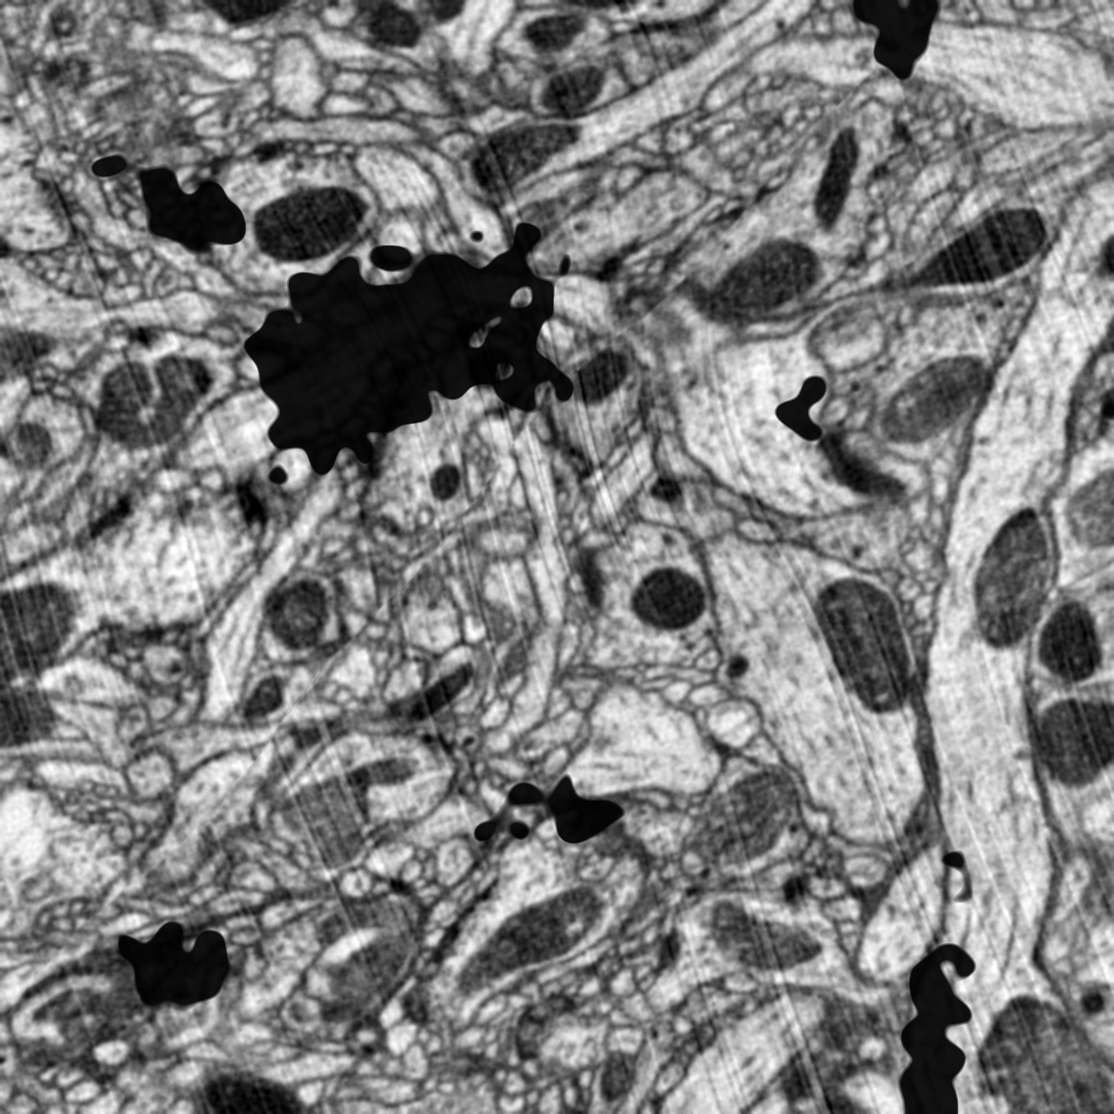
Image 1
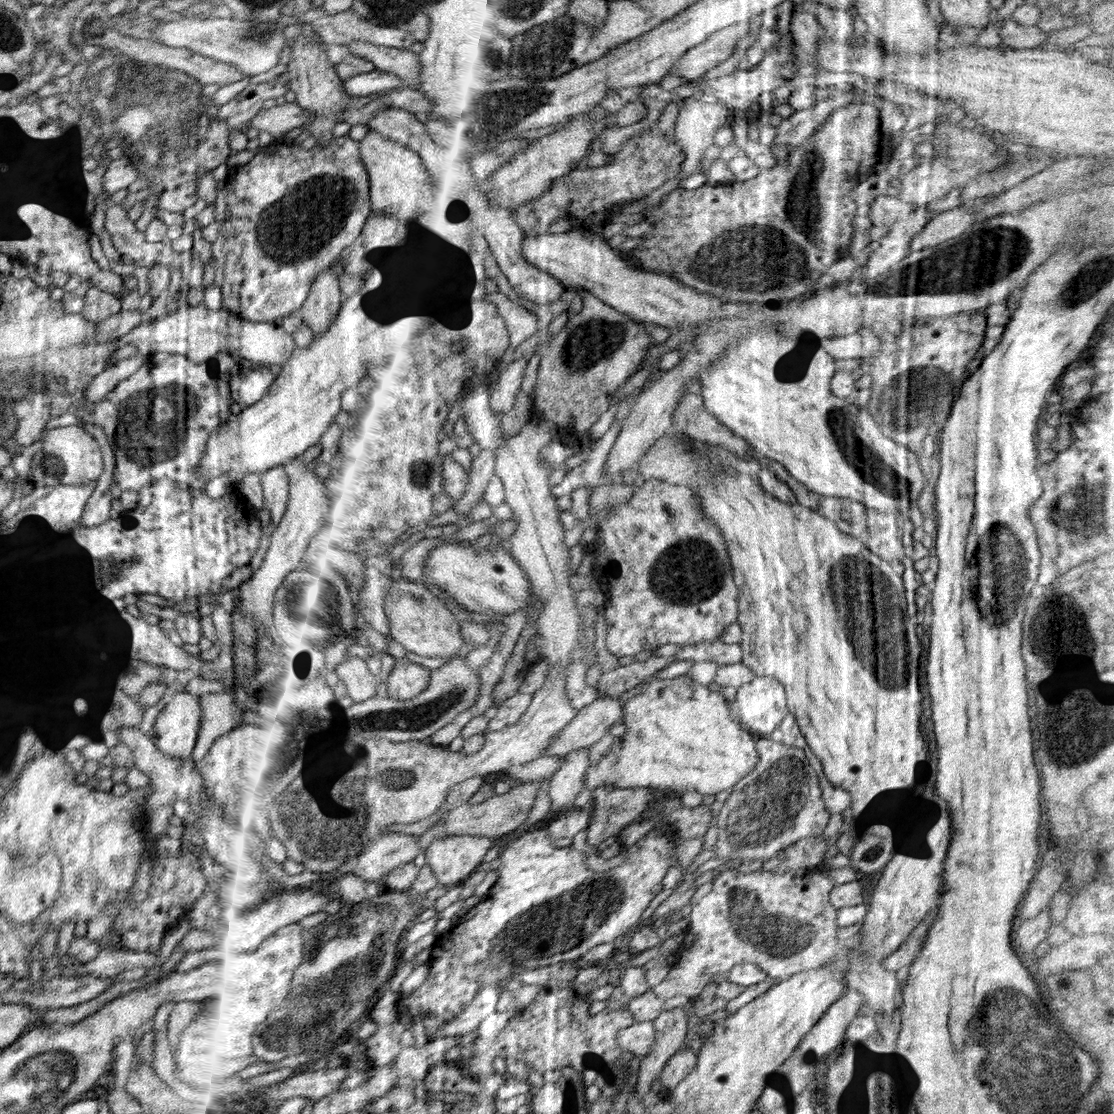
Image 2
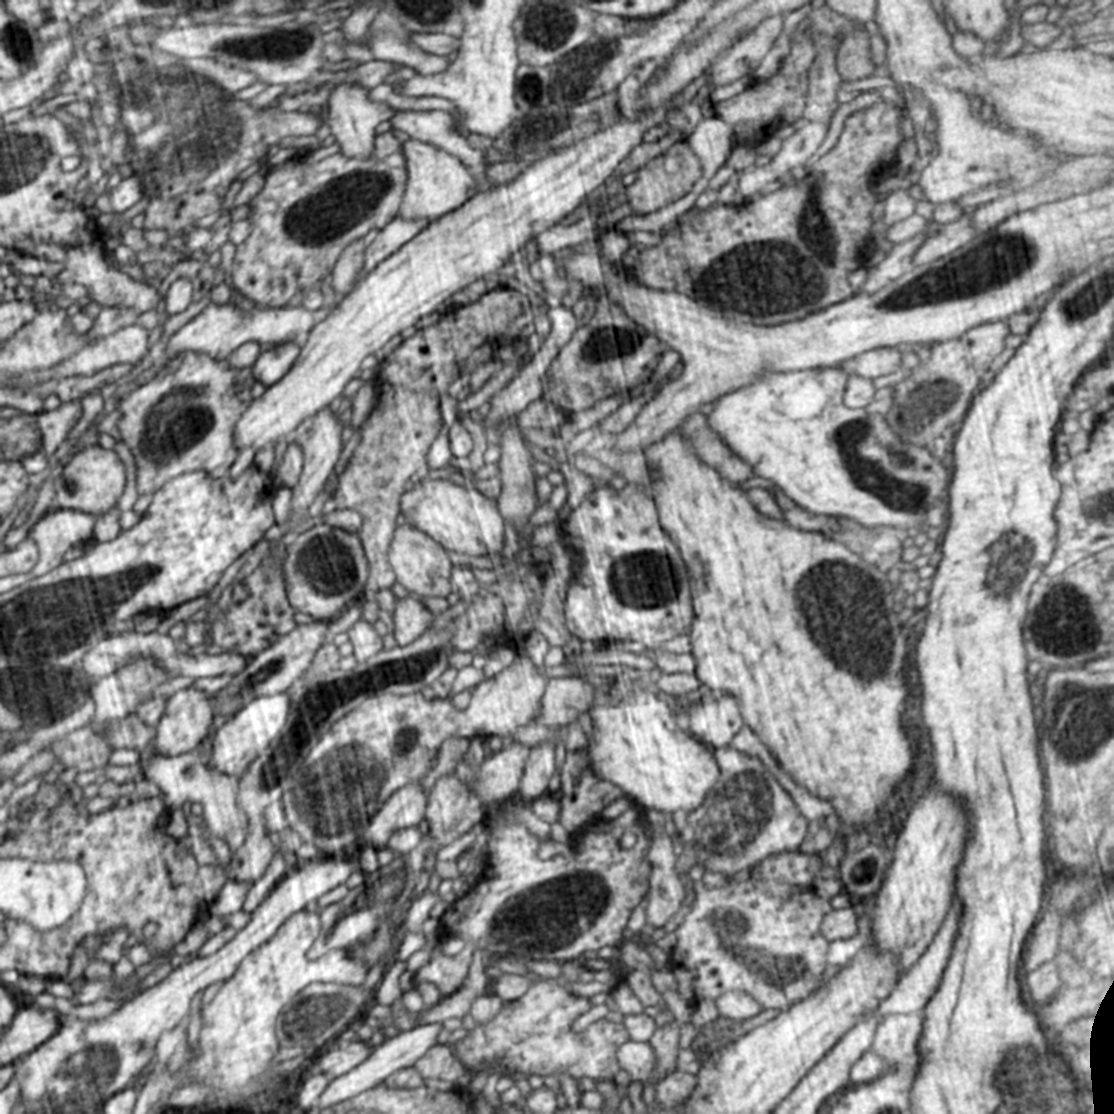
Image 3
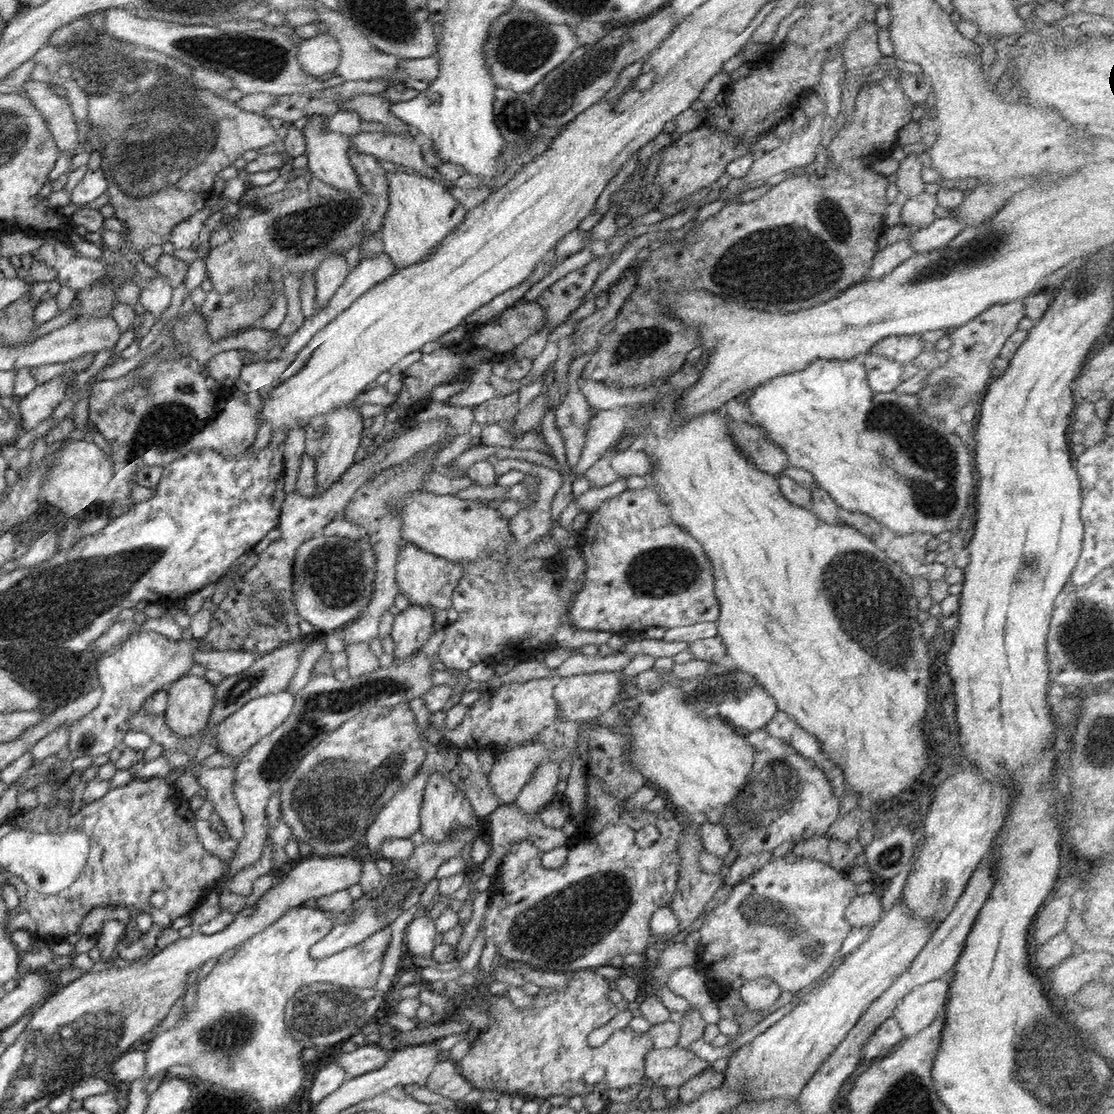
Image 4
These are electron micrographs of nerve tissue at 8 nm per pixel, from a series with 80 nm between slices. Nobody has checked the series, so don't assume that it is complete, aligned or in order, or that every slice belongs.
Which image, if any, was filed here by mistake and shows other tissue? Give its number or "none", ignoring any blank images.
none

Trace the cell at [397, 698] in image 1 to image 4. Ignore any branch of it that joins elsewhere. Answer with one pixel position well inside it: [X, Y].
[412, 629]

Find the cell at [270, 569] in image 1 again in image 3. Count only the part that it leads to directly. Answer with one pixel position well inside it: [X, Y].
[320, 434]

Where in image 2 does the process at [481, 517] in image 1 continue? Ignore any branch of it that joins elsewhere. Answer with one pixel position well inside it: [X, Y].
[483, 467]

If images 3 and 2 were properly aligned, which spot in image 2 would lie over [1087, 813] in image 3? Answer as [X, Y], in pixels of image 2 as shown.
[1081, 807]

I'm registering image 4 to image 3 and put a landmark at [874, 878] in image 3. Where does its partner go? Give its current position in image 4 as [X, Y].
[898, 864]

